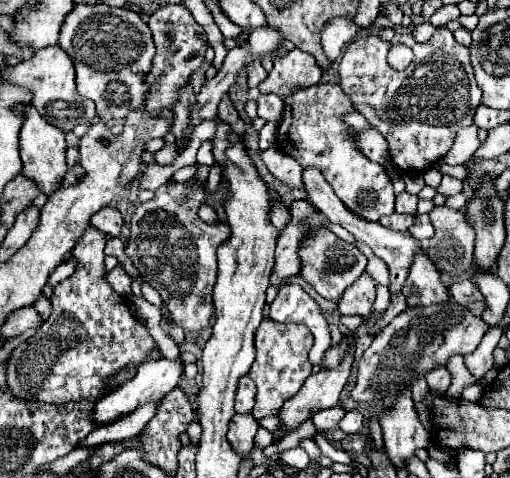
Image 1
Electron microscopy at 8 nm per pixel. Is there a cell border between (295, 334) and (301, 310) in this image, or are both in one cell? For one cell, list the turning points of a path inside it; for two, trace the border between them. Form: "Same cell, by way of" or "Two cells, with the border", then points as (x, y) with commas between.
Two cells, with the border (270, 318), (272, 321), (277, 321), (281, 324), (304, 324), (305, 328), (312, 332), (314, 346), (312, 351), (308, 353), (308, 359), (313, 366)

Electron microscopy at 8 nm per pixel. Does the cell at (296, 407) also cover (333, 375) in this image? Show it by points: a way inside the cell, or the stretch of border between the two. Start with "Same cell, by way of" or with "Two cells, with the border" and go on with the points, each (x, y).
Same cell, by way of (314, 397)

